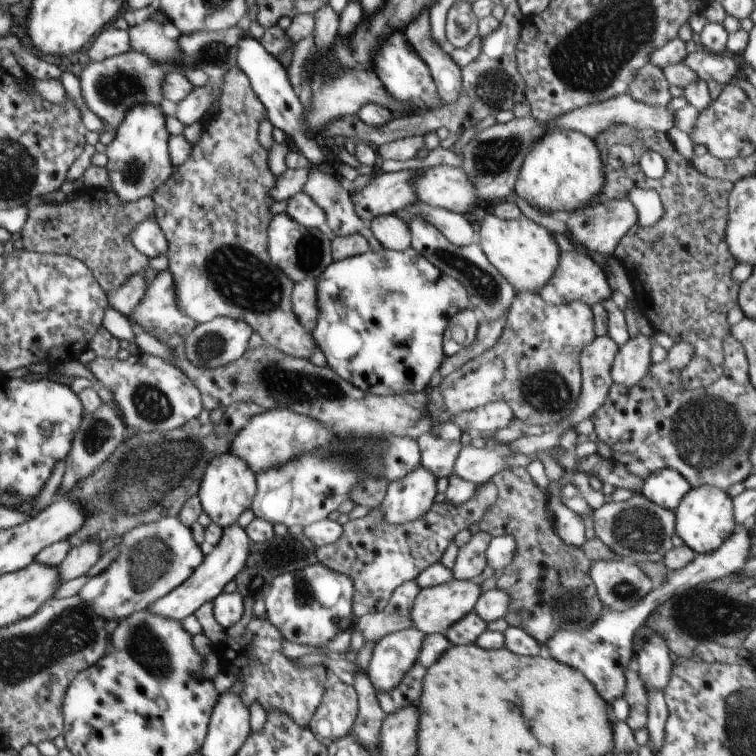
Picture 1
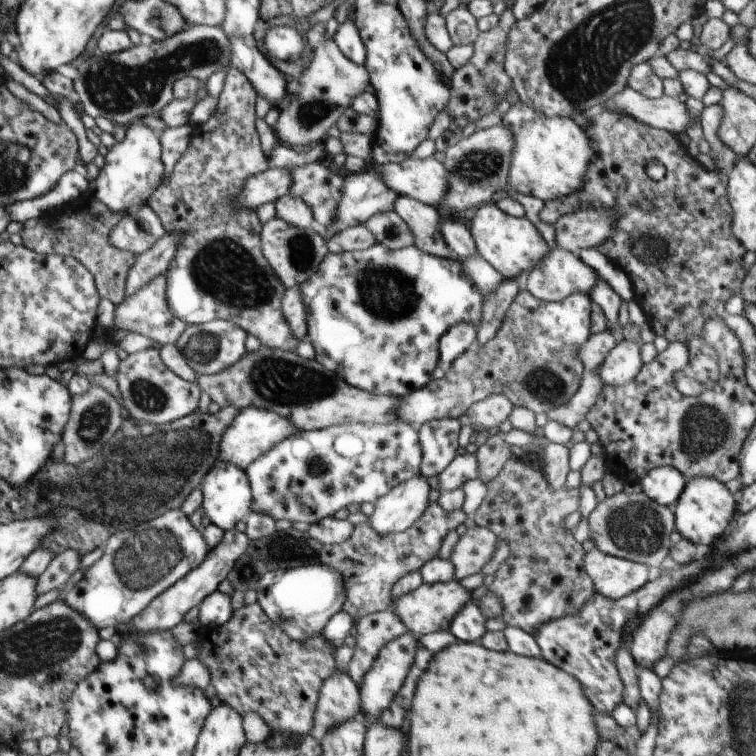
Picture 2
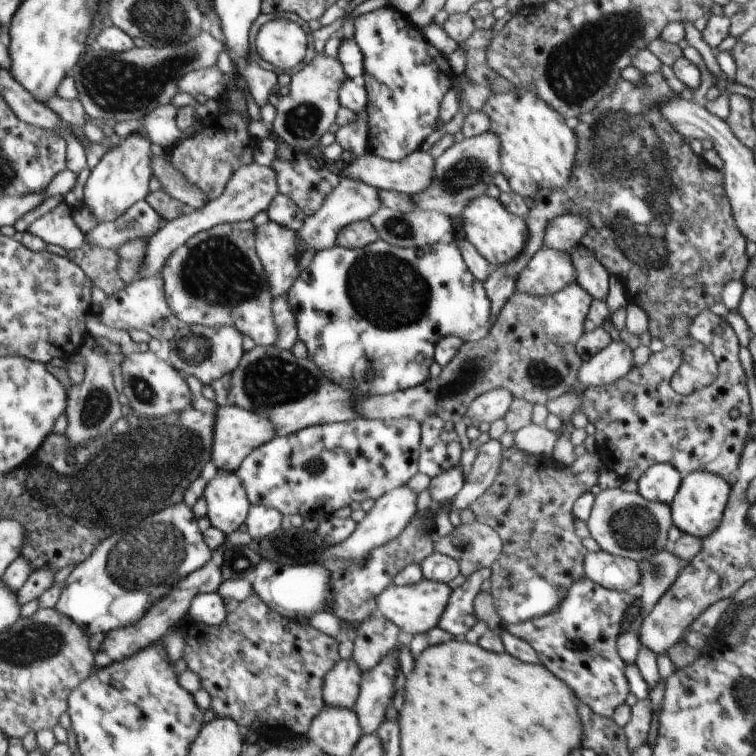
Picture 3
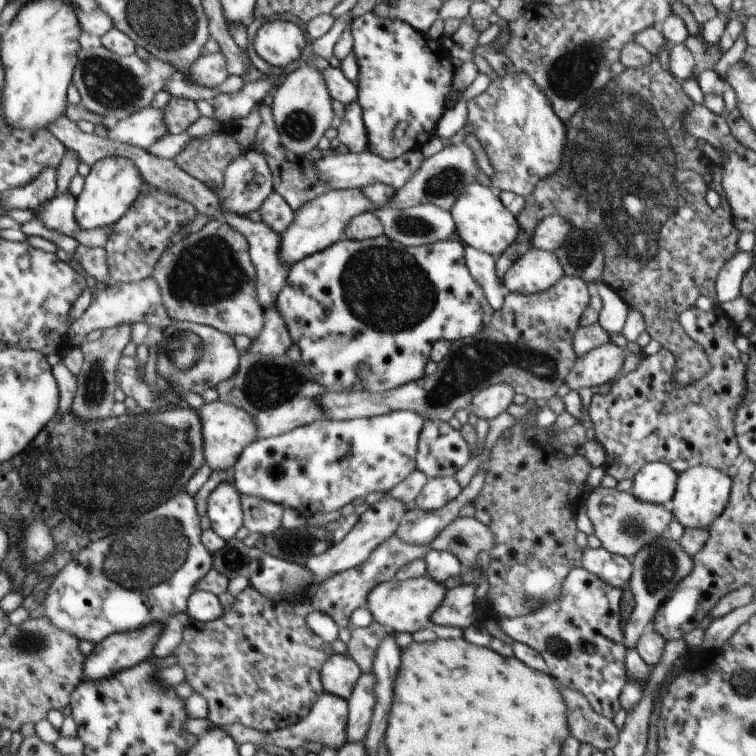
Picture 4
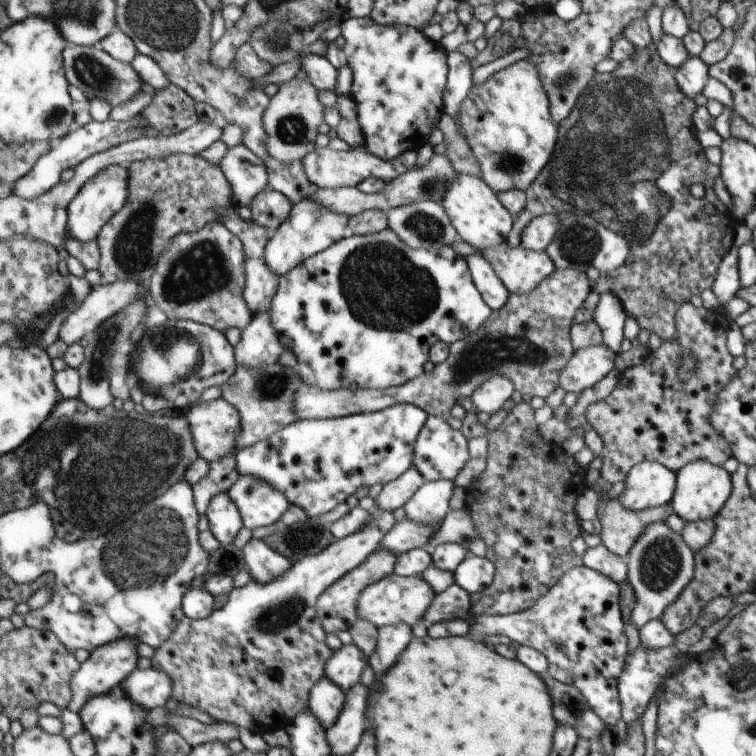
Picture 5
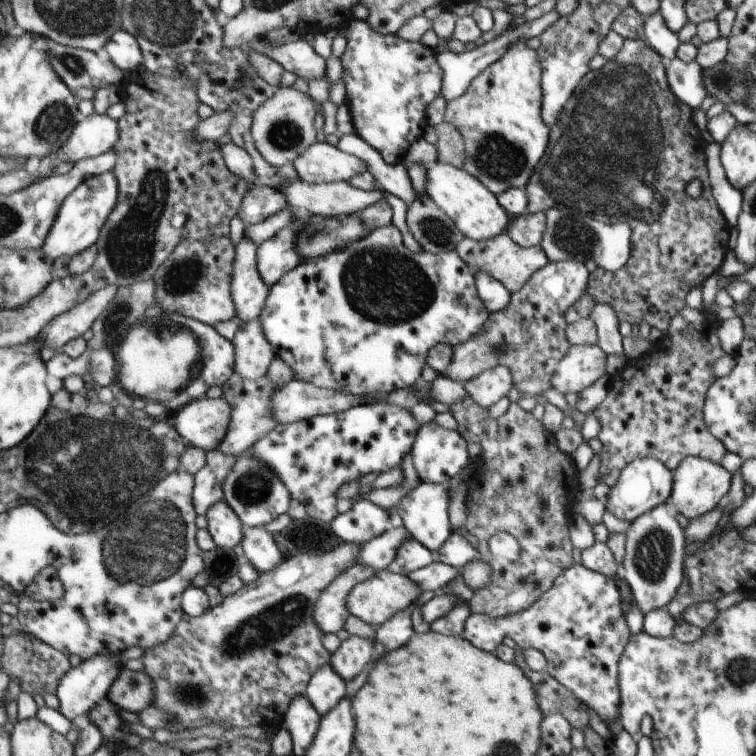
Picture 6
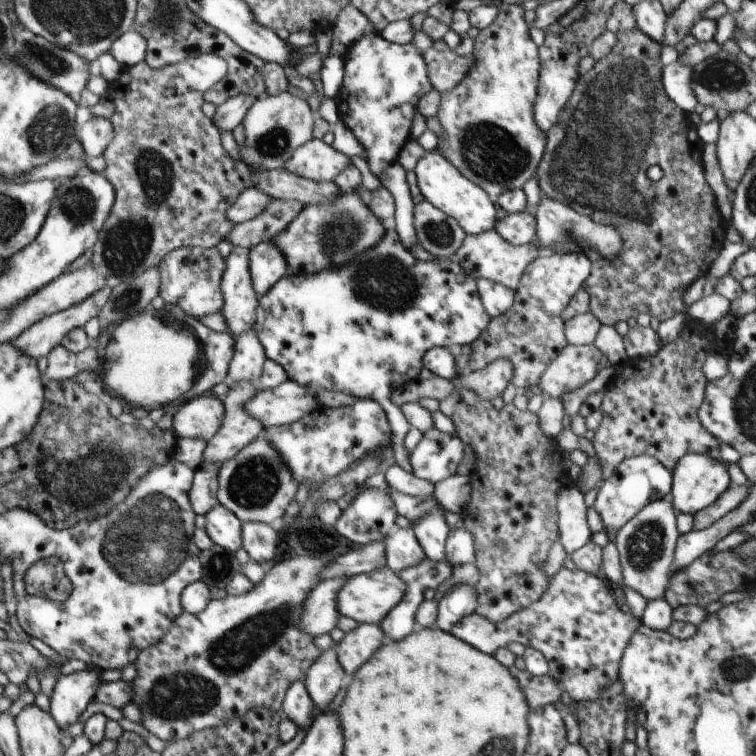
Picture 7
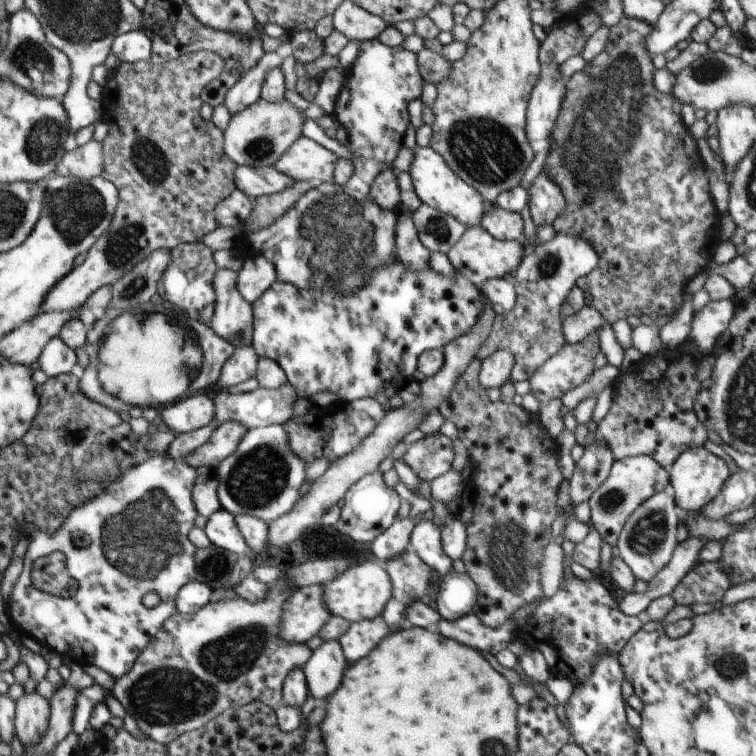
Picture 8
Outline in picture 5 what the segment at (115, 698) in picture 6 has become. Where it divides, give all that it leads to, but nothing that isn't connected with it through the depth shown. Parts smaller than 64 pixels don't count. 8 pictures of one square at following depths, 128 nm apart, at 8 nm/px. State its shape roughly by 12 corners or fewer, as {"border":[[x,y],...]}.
{"border":[[135,669],[120,684],[130,702],[151,711],[172,702],[172,680]]}

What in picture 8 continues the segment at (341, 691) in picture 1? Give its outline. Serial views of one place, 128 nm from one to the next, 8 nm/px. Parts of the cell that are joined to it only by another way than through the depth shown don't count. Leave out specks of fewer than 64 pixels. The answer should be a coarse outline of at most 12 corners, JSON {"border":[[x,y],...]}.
{"border":[[382,615],[351,623],[338,639],[348,665],[391,632]]}

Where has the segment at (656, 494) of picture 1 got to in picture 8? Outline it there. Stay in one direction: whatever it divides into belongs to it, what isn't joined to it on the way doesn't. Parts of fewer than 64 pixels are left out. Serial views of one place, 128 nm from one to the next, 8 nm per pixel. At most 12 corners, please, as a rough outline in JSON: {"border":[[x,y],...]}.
{"border":[[651,456],[614,461],[589,498],[591,522],[614,546],[627,518],[669,489]]}

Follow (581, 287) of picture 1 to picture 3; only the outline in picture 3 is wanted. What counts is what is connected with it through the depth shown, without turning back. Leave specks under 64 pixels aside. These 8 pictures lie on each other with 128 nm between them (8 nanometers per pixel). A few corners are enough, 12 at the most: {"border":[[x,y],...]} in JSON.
{"border":[[540,248],[516,291],[552,296],[576,283],[570,254]]}

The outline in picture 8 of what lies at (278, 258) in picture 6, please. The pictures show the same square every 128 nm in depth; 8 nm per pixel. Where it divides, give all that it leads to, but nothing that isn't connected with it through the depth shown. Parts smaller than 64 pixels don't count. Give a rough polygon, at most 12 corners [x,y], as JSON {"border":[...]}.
{"border":[[263,254],[245,256],[239,293],[250,304],[277,280]]}

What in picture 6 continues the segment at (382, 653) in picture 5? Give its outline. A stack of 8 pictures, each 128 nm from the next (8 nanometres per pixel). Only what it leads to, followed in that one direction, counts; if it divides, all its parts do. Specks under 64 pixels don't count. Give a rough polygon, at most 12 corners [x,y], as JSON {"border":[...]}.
{"border":[[416,605],[376,628],[374,642],[385,653],[405,646],[415,634]]}

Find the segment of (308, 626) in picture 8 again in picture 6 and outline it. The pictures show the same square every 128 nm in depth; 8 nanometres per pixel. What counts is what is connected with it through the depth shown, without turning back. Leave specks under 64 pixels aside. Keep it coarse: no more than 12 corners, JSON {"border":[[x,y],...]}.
{"border":[[356,563],[321,594],[312,612],[322,633],[337,634],[351,616],[348,594],[378,574]]}

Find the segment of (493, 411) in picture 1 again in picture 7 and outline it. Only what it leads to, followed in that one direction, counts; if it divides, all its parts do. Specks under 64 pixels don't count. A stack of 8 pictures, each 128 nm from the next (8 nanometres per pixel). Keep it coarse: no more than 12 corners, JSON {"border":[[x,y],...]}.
{"border":[[498,358],[467,371],[457,384],[484,400],[503,396],[512,382],[512,362]]}

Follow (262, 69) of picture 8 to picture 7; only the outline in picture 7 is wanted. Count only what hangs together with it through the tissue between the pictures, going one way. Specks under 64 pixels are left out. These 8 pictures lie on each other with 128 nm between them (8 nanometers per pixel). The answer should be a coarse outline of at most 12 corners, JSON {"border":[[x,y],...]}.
{"border":[[238,94],[217,107],[211,120],[221,132],[242,123],[255,102],[252,94]]}

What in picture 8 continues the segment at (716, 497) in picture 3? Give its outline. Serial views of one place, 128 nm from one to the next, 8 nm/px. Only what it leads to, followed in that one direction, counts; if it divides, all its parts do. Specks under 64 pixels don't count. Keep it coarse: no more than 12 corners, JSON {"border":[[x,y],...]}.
{"border":[[704,447],[685,450],[669,470],[675,503],[700,512],[731,475]]}

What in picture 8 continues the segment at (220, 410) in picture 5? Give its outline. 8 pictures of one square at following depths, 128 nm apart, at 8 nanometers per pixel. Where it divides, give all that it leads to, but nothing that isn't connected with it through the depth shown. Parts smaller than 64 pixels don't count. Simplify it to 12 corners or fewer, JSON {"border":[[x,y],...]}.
{"border":[[207,395],[178,399],[159,409],[176,434],[213,421]]}

